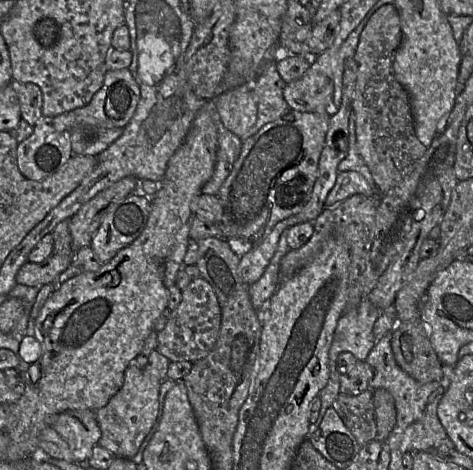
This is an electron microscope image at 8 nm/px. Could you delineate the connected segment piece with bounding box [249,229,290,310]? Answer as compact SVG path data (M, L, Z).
M287 229L281 233L276 251L261 277L249 286L249 296L255 310L259 310L264 301L270 299L279 285L280 261L290 250L286 237Z

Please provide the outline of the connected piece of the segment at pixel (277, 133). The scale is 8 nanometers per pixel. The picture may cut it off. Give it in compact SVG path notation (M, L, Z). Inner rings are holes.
M289 109L281 118L264 125L242 142L240 154L217 194L221 218L216 222L223 239L239 257L258 245L278 222L299 213L308 202L318 176L319 158L326 141L330 118L328 113Z

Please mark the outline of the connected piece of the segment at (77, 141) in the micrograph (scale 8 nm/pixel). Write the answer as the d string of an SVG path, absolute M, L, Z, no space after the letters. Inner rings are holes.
M79 125L70 130L72 152L77 156L97 156L115 142L123 130L124 128Z

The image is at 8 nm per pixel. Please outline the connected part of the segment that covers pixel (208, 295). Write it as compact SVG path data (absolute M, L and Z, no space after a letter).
M202 277L192 279L181 291L179 305L170 312L166 326L157 332L157 350L170 362L197 362L213 349L221 325L221 309L211 285Z

